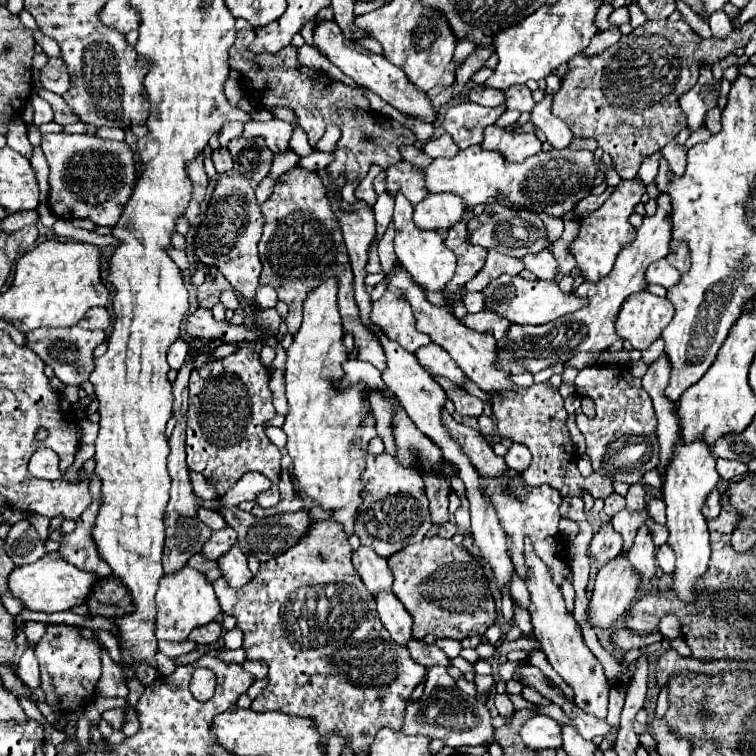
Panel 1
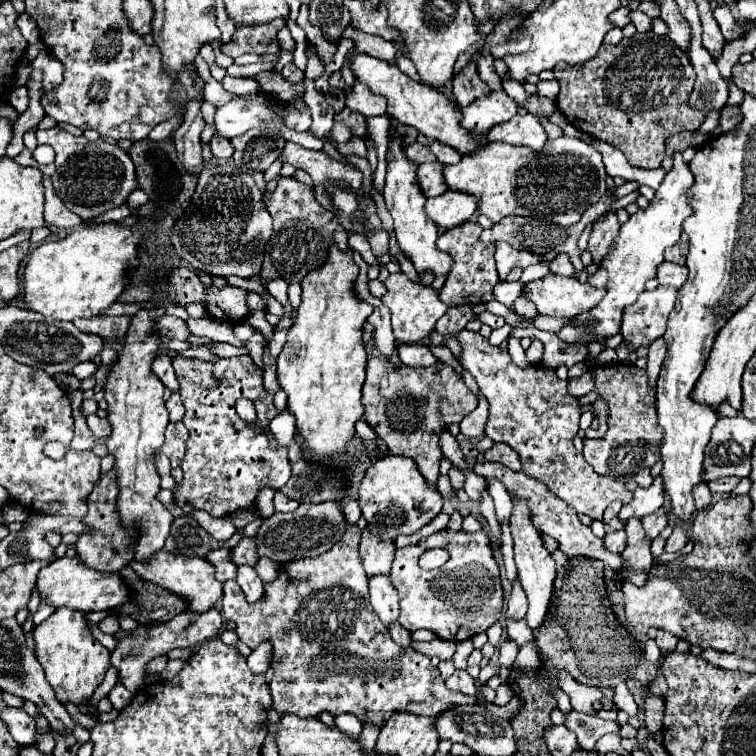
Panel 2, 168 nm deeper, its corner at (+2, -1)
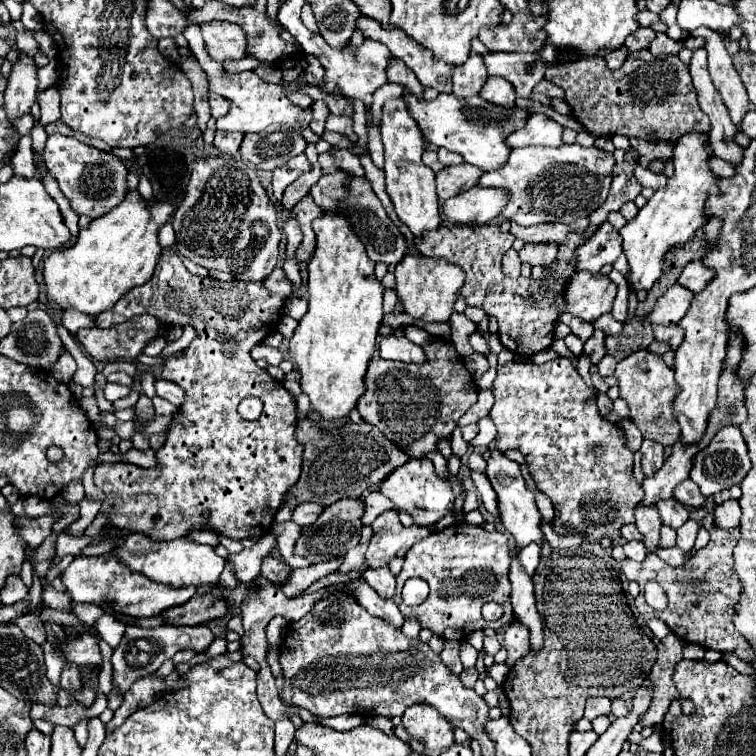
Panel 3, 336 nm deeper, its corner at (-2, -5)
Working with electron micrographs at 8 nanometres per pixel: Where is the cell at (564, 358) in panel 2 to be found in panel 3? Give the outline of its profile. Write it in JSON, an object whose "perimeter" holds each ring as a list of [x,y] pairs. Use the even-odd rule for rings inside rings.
{"perimeter":[[[595,329],[595,333],[591,335],[591,339],[585,343],[585,353],[591,357],[591,361],[597,365],[603,357],[605,357],[605,353],[607,353],[607,347],[605,347],[605,333],[603,331],[599,331],[599,329]]]}

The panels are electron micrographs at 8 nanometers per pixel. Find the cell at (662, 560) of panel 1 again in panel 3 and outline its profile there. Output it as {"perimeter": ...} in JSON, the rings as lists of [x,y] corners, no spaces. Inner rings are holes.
{"perimeter":[[[695,519],[685,521],[677,529],[677,547],[681,547],[683,551],[691,551],[693,543],[695,543],[695,537],[697,537],[697,531],[699,531],[699,523]]]}

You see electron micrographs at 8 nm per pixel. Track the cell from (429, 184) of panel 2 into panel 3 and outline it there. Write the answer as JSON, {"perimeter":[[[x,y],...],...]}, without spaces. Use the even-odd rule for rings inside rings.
{"perimeter":[[[469,163],[445,167],[443,171],[437,173],[437,195],[441,201],[447,201],[459,193],[463,193],[467,187],[475,187],[477,179],[483,175],[477,167]]]}

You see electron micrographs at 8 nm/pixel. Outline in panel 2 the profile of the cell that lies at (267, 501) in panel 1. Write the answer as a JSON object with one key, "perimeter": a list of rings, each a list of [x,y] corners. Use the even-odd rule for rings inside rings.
{"perimeter":[[[277,491],[277,493],[275,493],[273,503],[275,503],[275,511],[295,511],[295,509],[299,507],[299,503],[297,503],[297,501],[293,501],[293,499],[285,497],[281,491]]]}

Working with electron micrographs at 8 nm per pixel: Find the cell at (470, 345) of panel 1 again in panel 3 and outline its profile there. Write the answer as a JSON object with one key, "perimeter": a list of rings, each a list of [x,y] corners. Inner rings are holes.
{"perimeter":[[[563,357],[543,365],[533,361],[511,361],[505,367],[499,367],[493,393],[495,405],[489,417],[497,425],[497,449],[519,449],[523,453],[537,489],[543,491],[555,507],[553,531],[559,535],[571,535],[577,531],[587,543],[601,543],[603,537],[621,541],[619,527],[635,521],[633,509],[643,499],[641,483],[637,483],[631,473],[634,452],[627,447],[619,425],[599,415],[595,393],[581,379],[573,361]]]}

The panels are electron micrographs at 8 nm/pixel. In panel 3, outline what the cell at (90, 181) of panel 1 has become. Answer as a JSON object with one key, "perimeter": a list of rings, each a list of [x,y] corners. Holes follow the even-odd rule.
{"perimeter":[[[51,135],[47,139],[43,157],[51,177],[55,177],[61,193],[71,201],[71,207],[77,215],[87,215],[91,219],[97,219],[109,213],[113,207],[117,207],[125,199],[125,193],[127,193],[125,183],[127,183],[129,171],[125,163],[113,153],[89,147],[77,141],[75,137]]]}

